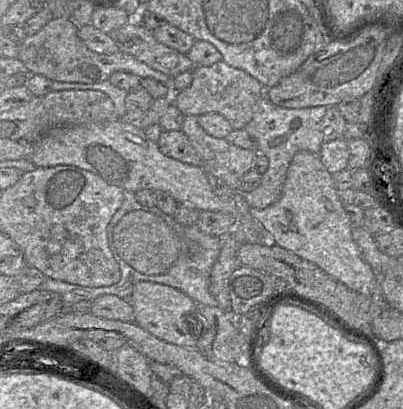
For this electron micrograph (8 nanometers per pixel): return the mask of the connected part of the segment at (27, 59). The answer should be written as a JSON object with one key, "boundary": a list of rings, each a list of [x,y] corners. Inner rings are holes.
{"boundary":[[[55,17],[36,34],[27,36],[19,45],[18,59],[30,74],[42,75],[52,81],[93,84],[108,80],[116,71],[127,72],[139,78],[152,77],[170,86],[171,80],[130,54],[118,51],[114,54],[99,54],[90,50],[78,36],[78,25],[69,17]]]}

